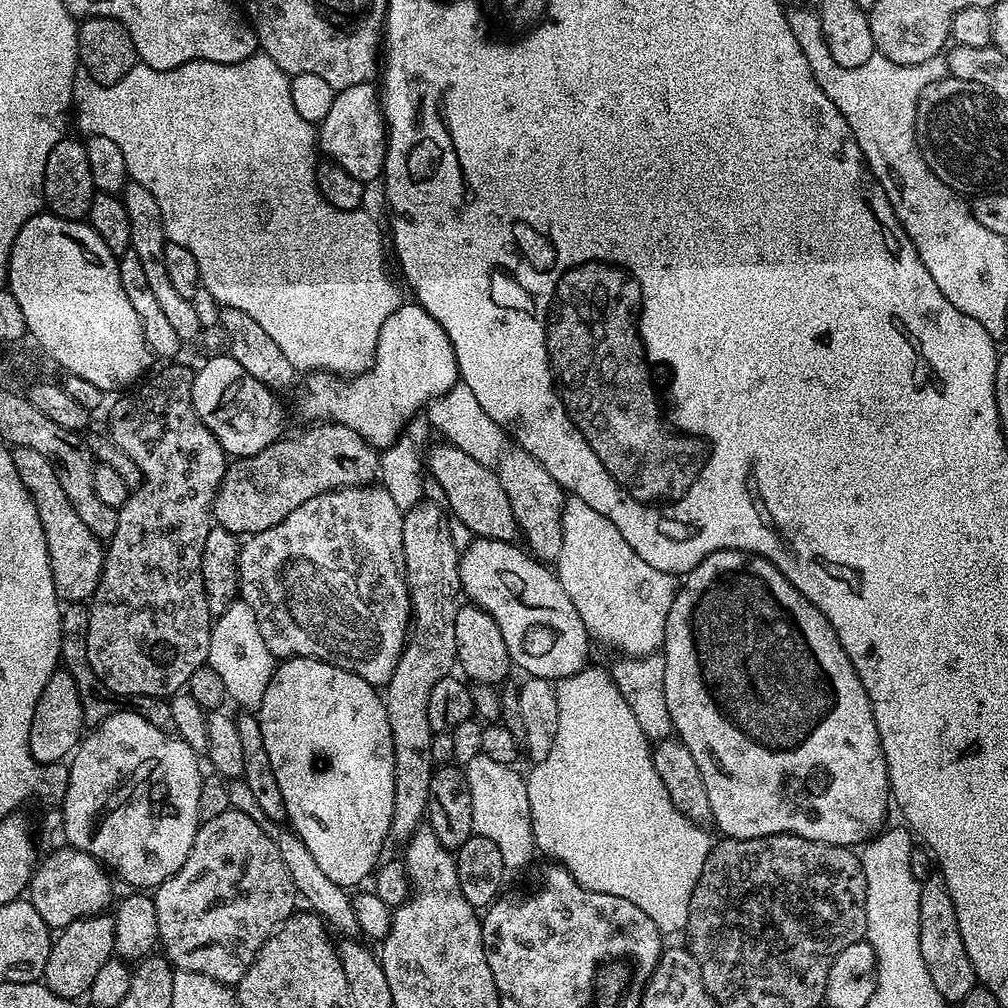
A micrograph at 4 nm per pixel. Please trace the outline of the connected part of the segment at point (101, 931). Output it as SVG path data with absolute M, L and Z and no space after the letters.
M108 914L78 918L59 929L58 935L52 941L50 958L46 962L46 970L42 977L44 985L54 994L67 1000L79 1001L87 997L90 982L94 982L99 968L106 966L106 962L113 959L116 950L115 929L112 916Z

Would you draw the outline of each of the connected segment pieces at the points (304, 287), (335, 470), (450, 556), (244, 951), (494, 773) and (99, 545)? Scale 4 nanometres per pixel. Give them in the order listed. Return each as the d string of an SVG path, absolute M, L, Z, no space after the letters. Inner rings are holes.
M257 54L242 62L223 64L209 60L191 60L174 70L154 70L150 66L137 63L117 84L99 84L90 78L90 74L82 67L77 67L72 87L72 106L74 124L88 136L101 136L118 145L122 150L122 158L126 158L126 170L131 183L146 186L150 194L158 201L158 210L162 210L162 226L170 244L186 246L190 254L194 254L194 262L198 262L200 286L210 290L220 308L242 310L242 314L250 314L266 334L278 345L278 350L286 354L286 358L297 370L304 374L314 372L331 372L334 376L351 378L360 376L372 366L376 358L378 334L382 334L382 322L394 314L402 303L400 292L394 281L388 277L388 268L384 265L384 248L386 252L386 236L380 233L380 224L365 210L338 210L330 206L322 198L318 186L312 188L308 184L308 176L288 176L288 184L284 184L284 152L318 152L318 132L298 110L294 110L292 97L292 81L269 56ZM292 216L296 216L296 236L292 236Z
M320 422L309 428L309 432L300 432L289 440L276 440L266 450L258 450L258 454L233 459L225 467L224 480L212 503L217 525L237 534L270 530L270 526L278 526L302 502L310 502L318 494L371 484L377 479L377 449L354 434L350 426Z
M421 502L404 512L402 522L402 550L404 551L404 577L408 579L408 593L412 603L412 623L408 629L408 639L394 674L383 689L386 718L390 722L390 734L394 746L394 814L392 815L391 839L406 842L425 823L430 802L430 778L434 771L432 764L432 739L434 733L430 718L426 718L426 705L430 703L430 690L437 682L449 675L457 667L456 639L454 638L454 618L462 603L460 586L460 557L451 540L449 513L437 505Z
M201 824L196 830L194 846L190 846L190 854L186 858L186 862L182 862L179 870L169 880L165 880L159 888L155 889L154 899L158 910L158 934L160 935L158 944L161 949L164 947L162 949L163 955L179 971L206 974L210 978L229 986L239 985L240 980L248 972L249 966L255 962L261 946L280 927L281 922L287 916L291 916L298 908L296 887L290 878L290 870L286 870L286 862L282 862L282 854L278 850L278 846L270 838L266 838L262 826L256 828L206 828Z
M484 752L470 758L464 768L464 777L470 786L472 831L482 838L490 838L490 842L498 846L504 867L508 870L526 867L531 862L532 855L537 855L538 852L532 829L528 781L523 775L519 776L516 770L511 764L486 758Z
M16 446L12 448L12 457L18 476L22 478L22 484L32 495L38 518L42 522L42 530L46 534L46 546L57 596L64 602L91 601L102 578L105 545L97 536L90 534L90 530L86 530L82 518L78 518L74 506L70 506L70 498L66 498L62 485L58 483L58 474L54 474L54 466L50 466L50 462L42 458L38 450Z

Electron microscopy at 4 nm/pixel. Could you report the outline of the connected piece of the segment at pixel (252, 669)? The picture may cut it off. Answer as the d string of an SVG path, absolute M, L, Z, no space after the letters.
M235 599L221 616L215 617L207 664L222 678L225 694L231 703L241 704L244 710L260 709L262 698L266 698L266 686L270 686L274 658L262 639L262 630L258 630L254 610L250 610L243 600Z

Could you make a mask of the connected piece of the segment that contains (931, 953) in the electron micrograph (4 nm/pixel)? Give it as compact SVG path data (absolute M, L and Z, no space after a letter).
M932 874L927 880L923 881L920 886L920 897L918 898L918 942L922 950L922 962L926 962L926 970L930 970L930 982L934 982L934 990L938 990L938 994L942 994L944 1001L959 1002L962 998L966 998L966 994L970 994L972 988L977 987L976 971L970 962L970 958L966 954L966 946L962 942L962 930L958 930L958 914L954 914L954 898L950 898L950 890L946 886L944 879L938 874Z

